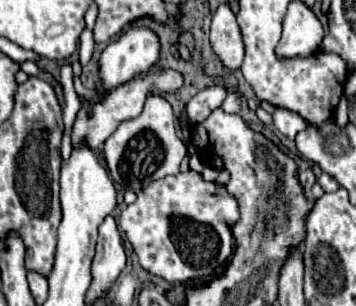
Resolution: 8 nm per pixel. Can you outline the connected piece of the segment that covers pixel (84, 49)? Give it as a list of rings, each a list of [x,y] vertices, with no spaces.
[[[85,28],[81,32],[81,44],[79,44],[79,60],[81,64],[85,66],[93,54],[93,46],[95,46],[95,40],[93,40],[93,30]]]

